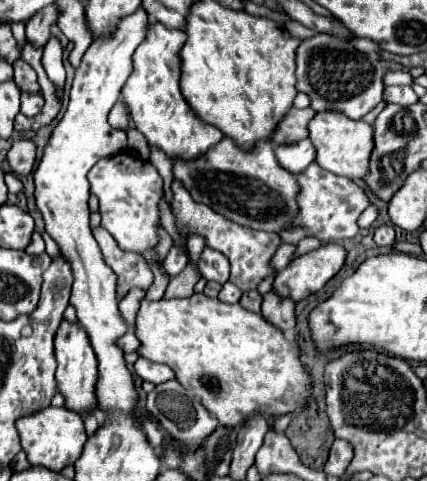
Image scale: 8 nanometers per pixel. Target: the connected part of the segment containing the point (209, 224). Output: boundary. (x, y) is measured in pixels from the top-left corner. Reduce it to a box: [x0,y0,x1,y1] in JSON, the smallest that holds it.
[173,179,281,291]

